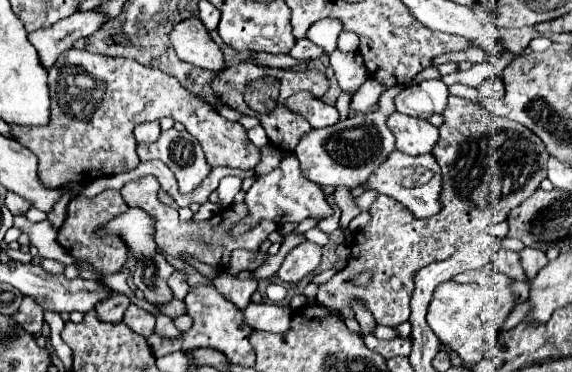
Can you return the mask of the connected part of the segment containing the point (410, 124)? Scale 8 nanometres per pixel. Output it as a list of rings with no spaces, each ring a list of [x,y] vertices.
[[[391,114],[387,120],[387,126],[391,128],[397,150],[409,156],[421,156],[429,154],[433,146],[439,140],[439,130],[431,126],[427,120],[405,116],[405,114]]]

